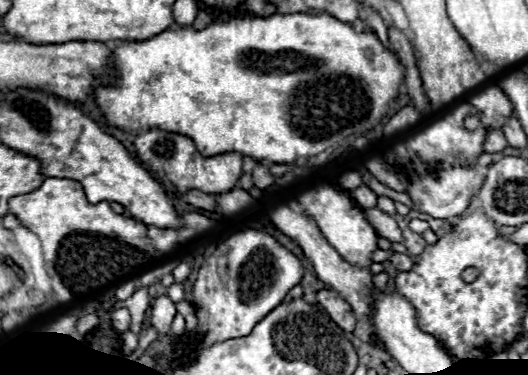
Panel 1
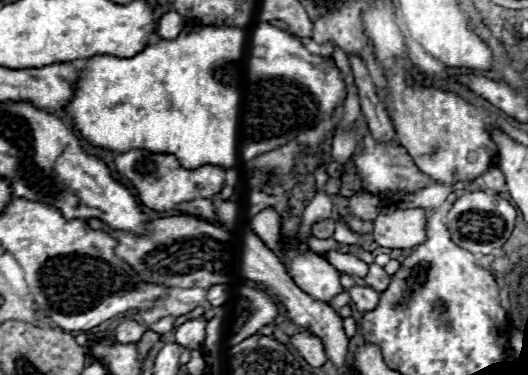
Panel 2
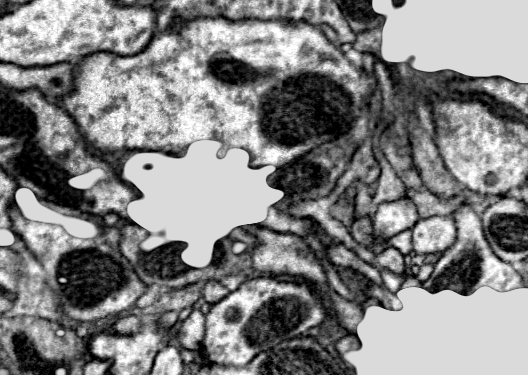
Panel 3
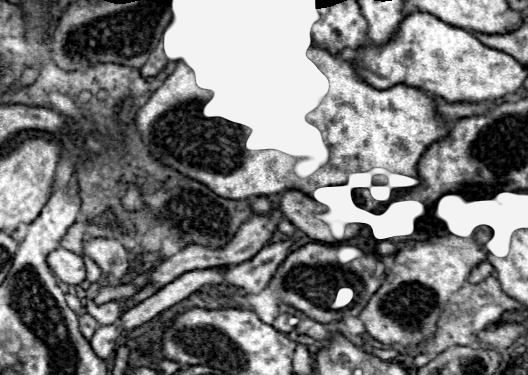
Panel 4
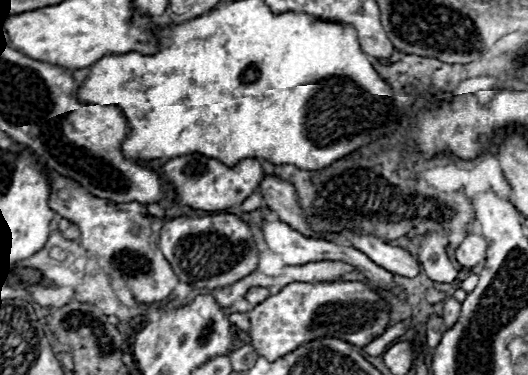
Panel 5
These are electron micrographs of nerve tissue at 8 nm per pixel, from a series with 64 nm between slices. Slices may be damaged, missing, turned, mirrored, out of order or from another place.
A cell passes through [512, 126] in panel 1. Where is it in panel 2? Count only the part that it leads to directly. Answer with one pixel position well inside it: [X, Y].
[494, 179]

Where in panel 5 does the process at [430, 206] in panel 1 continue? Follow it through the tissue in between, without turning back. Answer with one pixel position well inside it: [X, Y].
[473, 251]

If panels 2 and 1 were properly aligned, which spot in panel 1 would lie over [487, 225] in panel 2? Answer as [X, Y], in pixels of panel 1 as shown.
[521, 194]

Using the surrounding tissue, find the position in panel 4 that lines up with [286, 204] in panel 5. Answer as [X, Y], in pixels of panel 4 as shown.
[259, 231]

